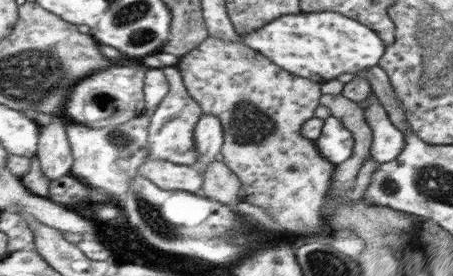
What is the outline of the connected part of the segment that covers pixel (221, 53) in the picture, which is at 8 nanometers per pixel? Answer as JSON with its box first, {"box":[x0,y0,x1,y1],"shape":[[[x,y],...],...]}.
{"box":[175,36,336,235],"shape":[[[208,36],[201,45],[179,57],[175,65],[183,75],[185,87],[197,100],[203,115],[220,119],[224,134],[221,149],[223,163],[239,178],[241,189],[237,201],[265,209],[284,231],[307,235],[331,235],[331,227],[322,219],[321,208],[332,191],[336,165],[325,159],[313,140],[301,135],[304,123],[315,118],[321,101],[322,85],[303,76],[284,71],[267,56],[242,41],[235,42]]]}

